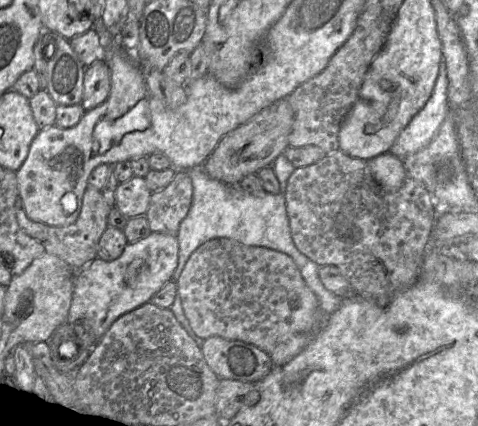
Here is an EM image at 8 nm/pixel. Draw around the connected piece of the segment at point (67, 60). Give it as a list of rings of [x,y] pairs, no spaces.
[[[56,32],[42,33],[42,55],[47,64],[47,91],[57,105],[74,105],[82,102],[86,66],[71,46],[70,40]]]

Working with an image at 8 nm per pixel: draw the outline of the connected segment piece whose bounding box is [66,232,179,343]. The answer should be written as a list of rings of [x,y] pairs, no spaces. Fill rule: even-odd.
[[[151,232],[148,237],[138,242],[128,243],[121,256],[113,261],[96,258],[88,266],[81,267],[81,272],[74,277],[73,299],[66,322],[74,323],[74,331],[77,332],[79,328],[84,328],[83,323],[88,323],[93,329],[96,343],[99,342],[118,318],[152,300],[154,295],[172,279],[178,260],[177,236],[160,232]]]

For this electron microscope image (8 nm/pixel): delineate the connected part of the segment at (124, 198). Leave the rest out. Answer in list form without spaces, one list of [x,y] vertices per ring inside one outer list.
[[[134,175],[118,185],[116,207],[128,219],[146,215],[152,193],[145,178]]]

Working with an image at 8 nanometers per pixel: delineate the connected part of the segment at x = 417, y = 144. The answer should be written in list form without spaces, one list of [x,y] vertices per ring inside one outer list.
[[[442,59],[430,98],[399,134],[390,152],[403,159],[422,150],[432,141],[447,116],[448,78],[446,64]]]

